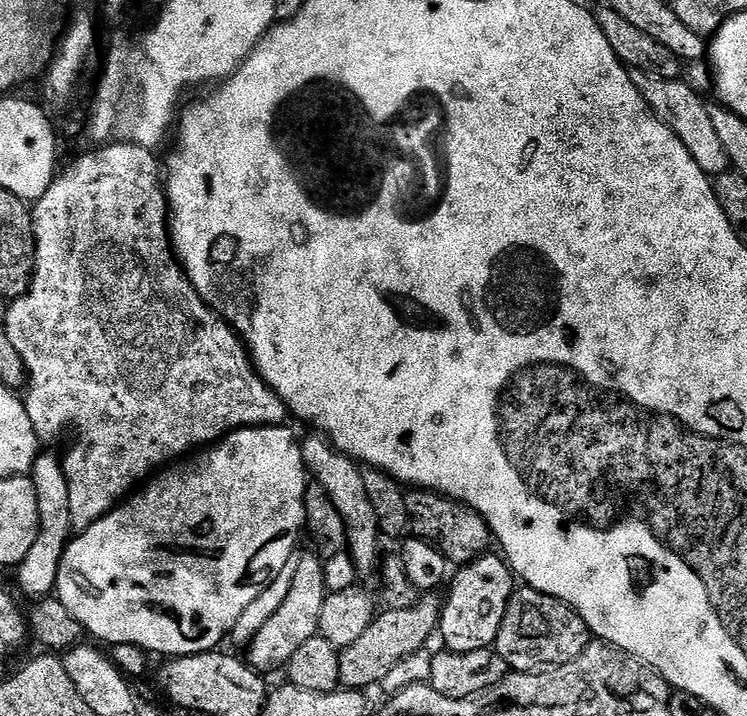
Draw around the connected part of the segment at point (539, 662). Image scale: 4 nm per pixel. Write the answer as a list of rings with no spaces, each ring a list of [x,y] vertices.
[[[520,586],[508,600],[506,618],[502,618],[494,651],[502,654],[512,672],[539,672],[578,658],[589,642],[590,633],[579,612],[550,594]]]

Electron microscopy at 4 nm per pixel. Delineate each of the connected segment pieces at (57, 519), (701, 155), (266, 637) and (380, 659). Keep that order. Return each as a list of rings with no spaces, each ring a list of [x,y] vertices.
[[[37,455],[30,473],[30,479],[36,491],[36,505],[39,514],[39,534],[33,549],[17,567],[18,584],[21,590],[32,600],[43,599],[55,591],[57,574],[61,559],[70,539],[70,517],[68,515],[68,483],[64,477],[64,466],[52,456]]]
[[[632,72],[634,86],[642,94],[642,98],[648,103],[648,108],[670,130],[674,130],[676,137],[686,146],[690,158],[698,162],[703,172],[709,177],[715,178],[722,172],[729,171],[730,161],[722,142],[718,139],[718,133],[714,131],[714,122],[710,122],[708,113],[709,105],[688,84],[683,84],[683,79],[662,80],[647,76],[644,72]]]
[[[312,550],[302,556],[296,560],[294,582],[290,582],[290,594],[286,594],[286,602],[278,606],[274,618],[270,618],[270,622],[266,622],[266,626],[262,626],[251,644],[247,645],[246,660],[255,672],[269,674],[268,672],[276,672],[279,668],[280,671],[287,669],[295,652],[319,633],[318,618],[322,616],[322,602],[326,602],[329,593],[324,560]]]
[[[424,594],[414,606],[402,610],[384,610],[373,620],[372,625],[354,642],[340,652],[338,674],[341,685],[348,690],[368,690],[371,684],[389,679],[390,673],[410,654],[421,651],[431,636],[439,629],[441,597]]]

